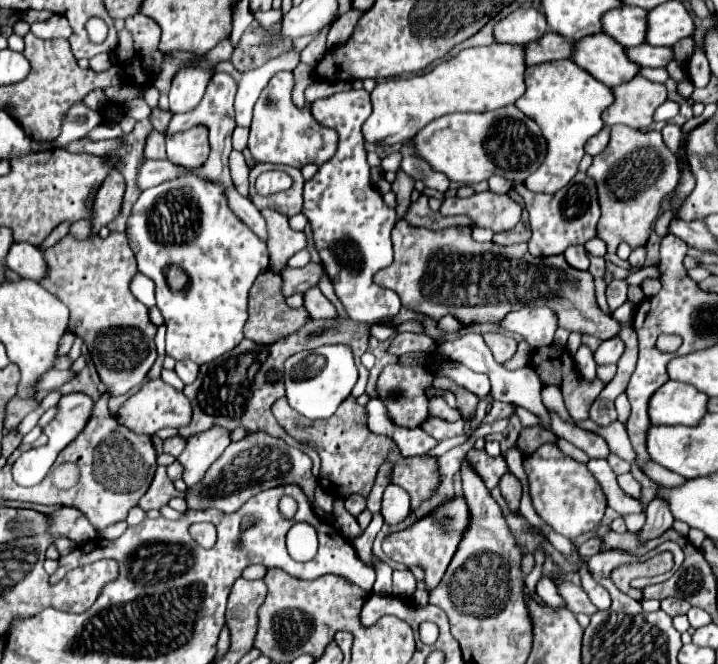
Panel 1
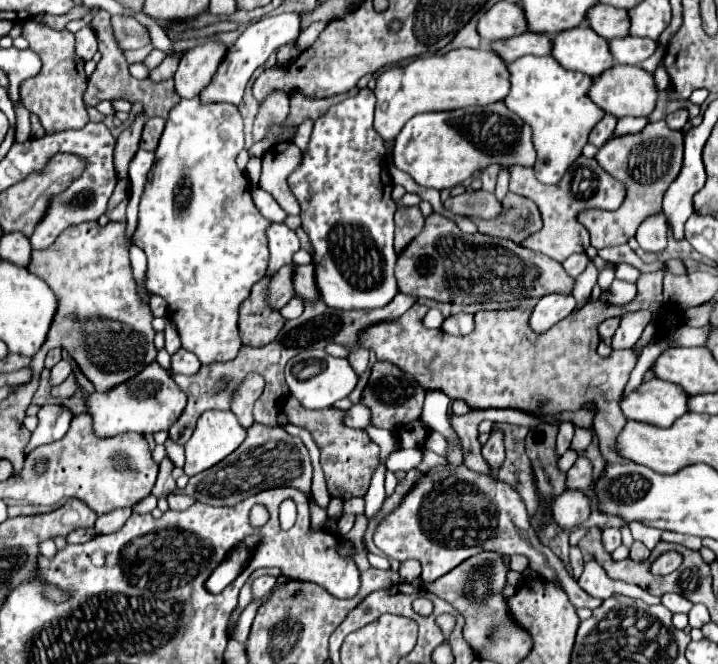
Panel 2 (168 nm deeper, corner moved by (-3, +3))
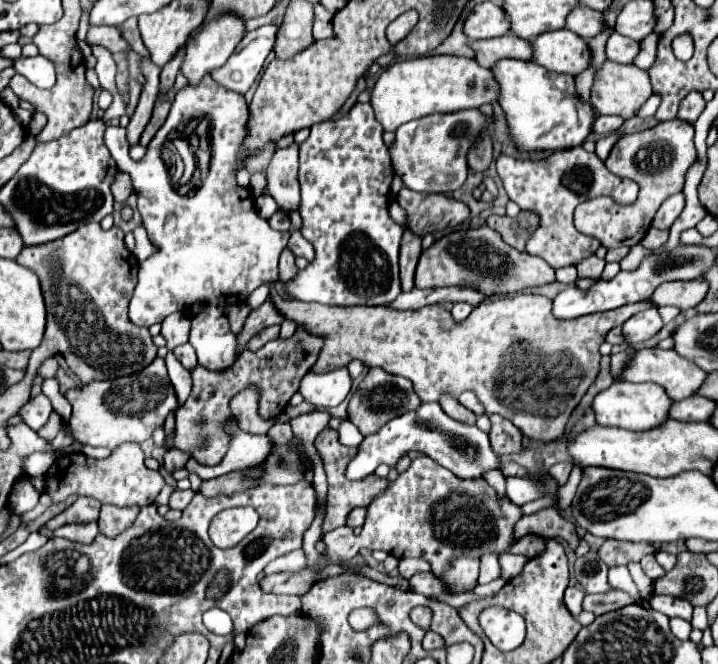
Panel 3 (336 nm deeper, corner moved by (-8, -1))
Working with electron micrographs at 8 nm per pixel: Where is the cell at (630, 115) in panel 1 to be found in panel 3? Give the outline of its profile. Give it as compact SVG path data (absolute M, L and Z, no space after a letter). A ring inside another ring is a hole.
M606 60L604 66L596 72L590 102L598 110L598 114L618 114L624 120L634 118L642 104L652 96L652 86L646 70L640 70L634 64L616 64Z

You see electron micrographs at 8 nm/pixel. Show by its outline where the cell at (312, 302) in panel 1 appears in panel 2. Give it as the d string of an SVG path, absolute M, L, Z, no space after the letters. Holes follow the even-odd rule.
M311 264L309 266L295 266L295 270L293 270L293 288L303 298L311 298L311 302L321 300L315 294L315 272L313 272Z

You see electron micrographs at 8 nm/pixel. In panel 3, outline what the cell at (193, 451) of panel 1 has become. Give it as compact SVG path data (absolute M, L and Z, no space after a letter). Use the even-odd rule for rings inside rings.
M232 416L232 418L228 418L228 420L224 422L224 430L226 430L226 434L230 436L230 448L228 448L226 456L222 458L222 462L216 464L216 466L202 466L202 464L198 464L194 458L190 458L190 460L188 460L188 466L186 466L186 470L188 470L190 474L194 472L194 474L198 474L202 480L210 480L210 478L228 474L228 472L232 472L232 470L258 464L258 462L262 462L262 460L268 456L268 452L272 450L272 444L270 444L270 438L268 438L268 436L258 436L258 434L244 432L244 430L238 426L236 416Z

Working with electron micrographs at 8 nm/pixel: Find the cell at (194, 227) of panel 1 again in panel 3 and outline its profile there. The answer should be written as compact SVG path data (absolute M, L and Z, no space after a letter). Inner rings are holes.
M204 76L198 86L186 86L182 88L170 108L170 114L164 122L164 126L156 132L152 142L148 144L148 152L142 162L134 162L128 154L128 140L124 128L110 126L106 128L104 140L106 146L116 160L118 168L122 172L128 172L132 176L134 192L138 196L138 212L142 216L142 222L148 230L150 242L156 246L156 252L140 264L138 270L138 284L134 290L134 296L130 300L130 320L138 326L152 326L161 323L164 318L175 312L188 312L192 304L200 304L200 314L192 316L192 330L190 330L190 344L196 350L198 364L202 364L208 370L222 370L236 362L238 358L238 342L236 334L230 330L230 322L224 314L226 310L226 298L236 296L244 298L252 294L260 284L278 280L278 258L280 252L286 248L286 242L290 238L290 232L276 232L268 226L268 220L260 218L254 206L252 192L248 188L240 188L236 184L236 172L240 168L240 150L244 146L244 134L248 124L248 106L244 102L244 96L238 92L230 92L222 86L216 86L216 82L210 76ZM192 118L206 118L210 124L210 170L202 184L202 188L196 190L194 196L180 196L171 184L168 174L168 166L162 160L162 146L164 140L170 136L170 132L178 130L178 126L188 124Z

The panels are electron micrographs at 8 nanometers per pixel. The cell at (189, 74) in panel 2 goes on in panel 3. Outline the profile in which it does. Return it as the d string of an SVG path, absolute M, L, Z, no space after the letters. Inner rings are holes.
M224 14L216 20L212 20L198 34L194 34L194 38L188 40L186 56L182 62L182 74L188 78L188 84L196 86L196 82L200 82L200 78L204 78L204 74L210 74L212 70L224 66L226 60L234 54L234 48L238 46L242 36L244 36L244 22L232 14Z

